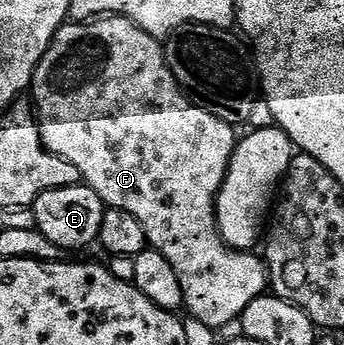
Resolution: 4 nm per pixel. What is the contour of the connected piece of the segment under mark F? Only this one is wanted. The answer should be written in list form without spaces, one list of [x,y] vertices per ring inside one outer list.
[[[100,17],[90,21],[68,21],[59,28],[55,39],[49,45],[45,57],[35,70],[35,76],[31,79],[29,88],[30,98],[39,125],[39,135],[43,139],[43,145],[52,155],[60,155],[65,161],[69,161],[79,170],[82,182],[103,198],[107,207],[125,209],[125,213],[133,213],[137,221],[141,221],[141,229],[145,229],[147,242],[154,250],[159,251],[173,265],[177,277],[181,281],[183,290],[183,302],[186,314],[190,318],[201,321],[213,329],[227,327],[236,322],[240,315],[245,313],[249,301],[253,301],[257,296],[264,294],[269,287],[269,272],[266,262],[262,258],[258,259],[258,254],[249,251],[235,251],[227,246],[227,242],[219,236],[219,226],[215,220],[215,199],[219,196],[227,170],[231,164],[231,158],[235,152],[237,142],[236,128],[232,124],[221,121],[221,117],[213,117],[204,107],[198,107],[190,99],[187,92],[179,86],[179,82],[173,77],[173,73],[167,64],[167,53],[164,44],[155,39],[145,29],[141,29],[132,19],[122,17]]]

